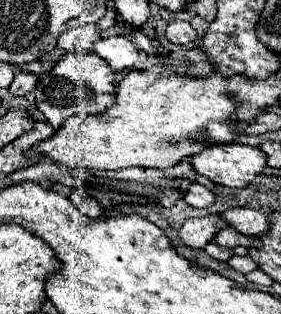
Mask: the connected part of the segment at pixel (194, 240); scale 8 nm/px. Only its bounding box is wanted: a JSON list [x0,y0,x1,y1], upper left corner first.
[180,213,228,249]

